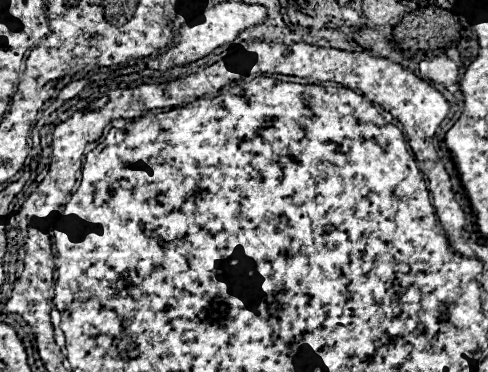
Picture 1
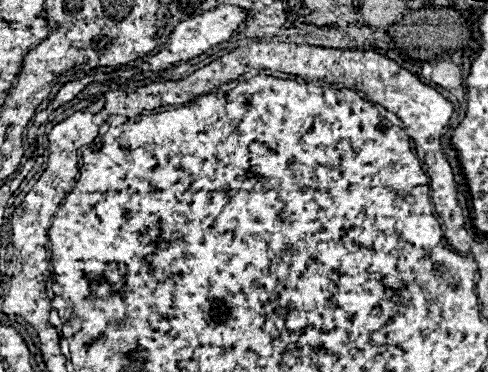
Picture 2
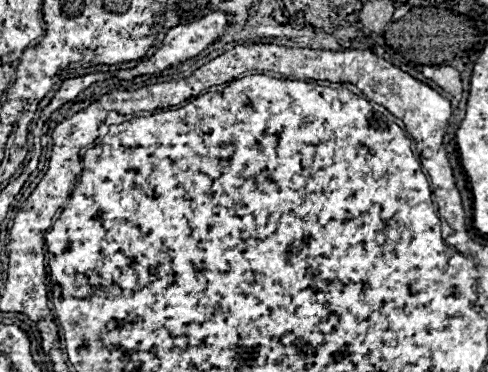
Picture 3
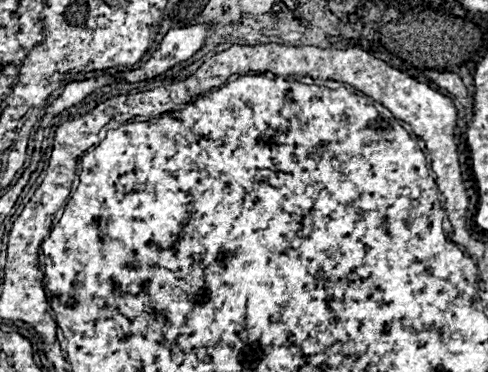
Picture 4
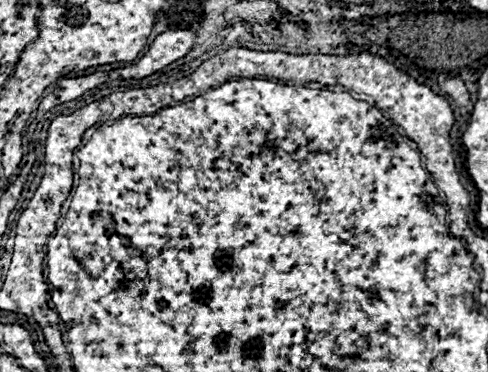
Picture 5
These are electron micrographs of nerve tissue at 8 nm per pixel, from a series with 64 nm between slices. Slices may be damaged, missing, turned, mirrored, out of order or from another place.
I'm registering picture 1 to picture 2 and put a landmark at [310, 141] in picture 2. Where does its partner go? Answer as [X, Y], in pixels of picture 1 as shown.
[307, 139]

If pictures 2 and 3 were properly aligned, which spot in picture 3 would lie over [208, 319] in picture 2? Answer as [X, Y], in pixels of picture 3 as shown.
[204, 318]

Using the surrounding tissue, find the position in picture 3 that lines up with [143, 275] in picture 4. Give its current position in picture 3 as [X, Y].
[141, 271]

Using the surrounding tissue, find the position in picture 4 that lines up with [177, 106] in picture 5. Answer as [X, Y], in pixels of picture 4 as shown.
[180, 108]

